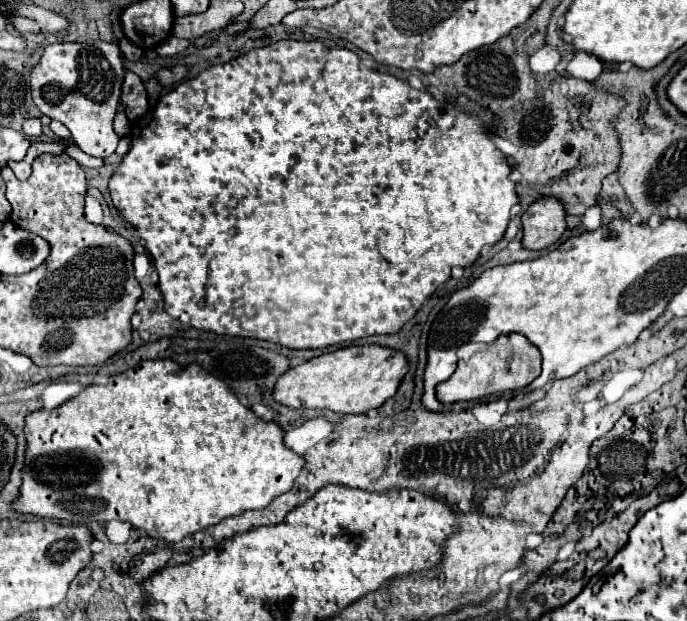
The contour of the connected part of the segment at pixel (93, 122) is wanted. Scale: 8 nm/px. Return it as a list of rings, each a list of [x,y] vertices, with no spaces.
[[[89,39],[85,43],[55,43],[47,45],[39,63],[33,65],[29,85],[31,95],[39,111],[55,121],[61,121],[69,131],[71,139],[89,155],[93,157],[109,157],[115,153],[117,143],[121,137],[113,131],[113,117],[119,111],[119,97],[121,97],[121,85],[123,85],[123,59],[117,43],[109,43],[103,39]]]

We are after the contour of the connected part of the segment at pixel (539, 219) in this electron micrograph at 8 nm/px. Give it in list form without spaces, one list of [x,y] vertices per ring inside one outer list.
[[[543,195],[521,215],[523,247],[541,251],[553,245],[565,231],[565,207],[557,197]]]

